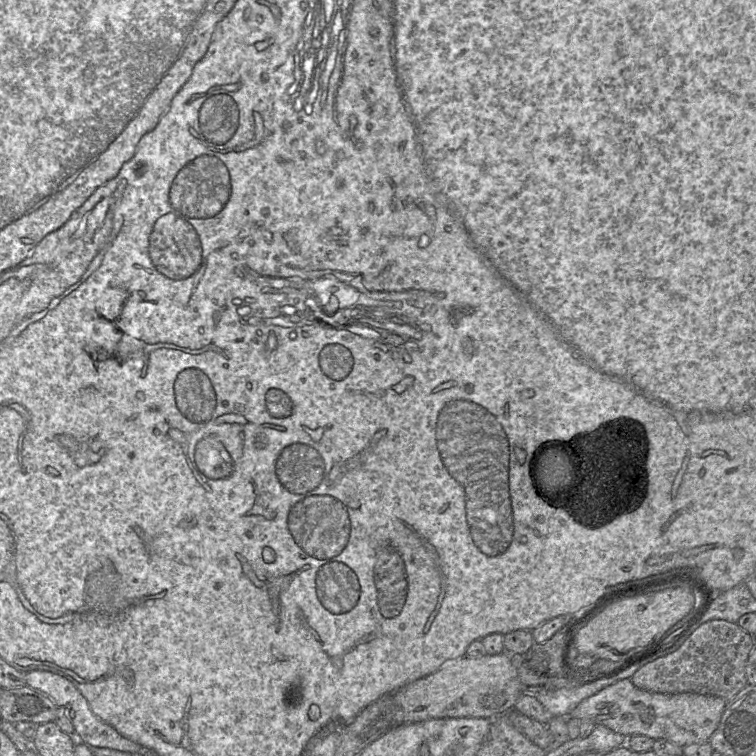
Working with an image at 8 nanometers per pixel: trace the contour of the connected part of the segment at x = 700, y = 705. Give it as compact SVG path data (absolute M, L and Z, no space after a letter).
M630 678L617 681L582 700L566 718L591 720L624 736L645 735L665 739L680 747L709 742L716 731L727 700L693 692L662 694L637 688Z

